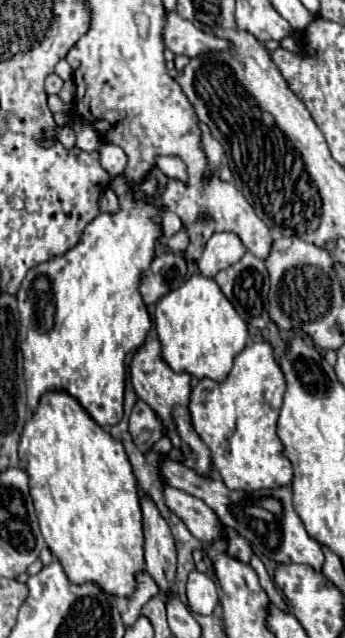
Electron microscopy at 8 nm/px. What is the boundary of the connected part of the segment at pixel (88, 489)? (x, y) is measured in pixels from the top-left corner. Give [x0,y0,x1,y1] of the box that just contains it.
[20,391,144,597]

